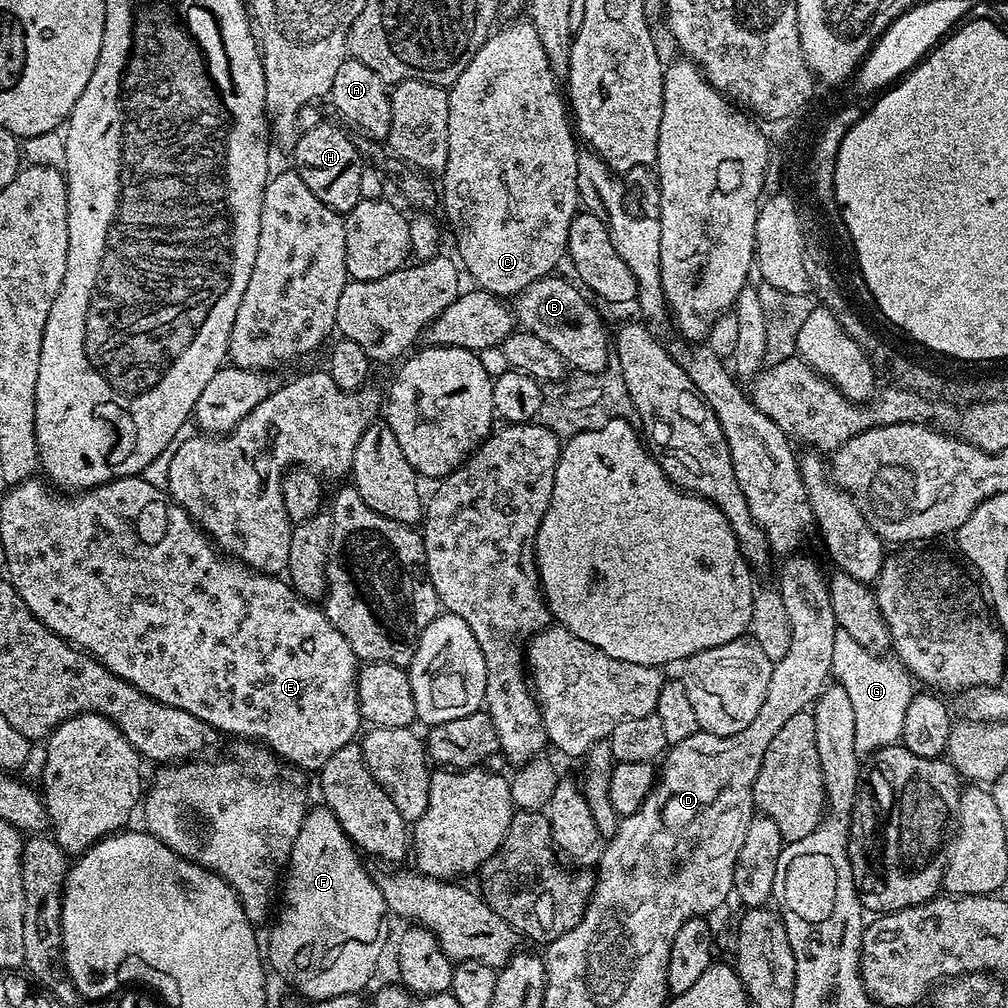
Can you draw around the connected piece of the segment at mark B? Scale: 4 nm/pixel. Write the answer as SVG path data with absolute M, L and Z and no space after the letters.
M556 274L544 276L514 296L510 302L513 317L523 331L549 343L569 367L576 368L575 371L585 375L603 372L609 367L612 356L610 332L588 302L589 297L575 283L572 285L558 277Z

